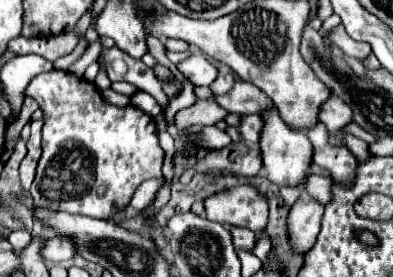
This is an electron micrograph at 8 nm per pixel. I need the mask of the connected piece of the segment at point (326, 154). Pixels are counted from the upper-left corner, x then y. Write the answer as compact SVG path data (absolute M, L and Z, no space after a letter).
M324 123L320 127L310 127L306 137L312 141L314 147L314 163L328 169L332 173L332 181L348 183L354 177L356 157L346 147L332 147L328 145L328 129Z

